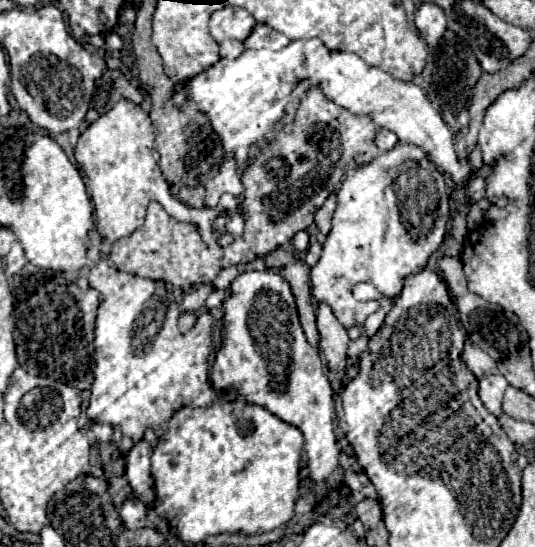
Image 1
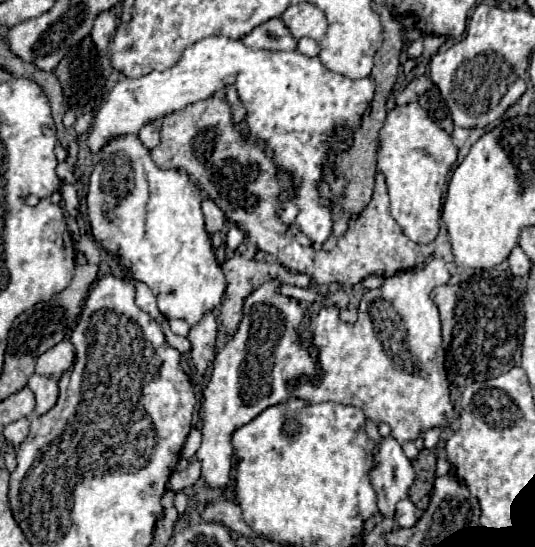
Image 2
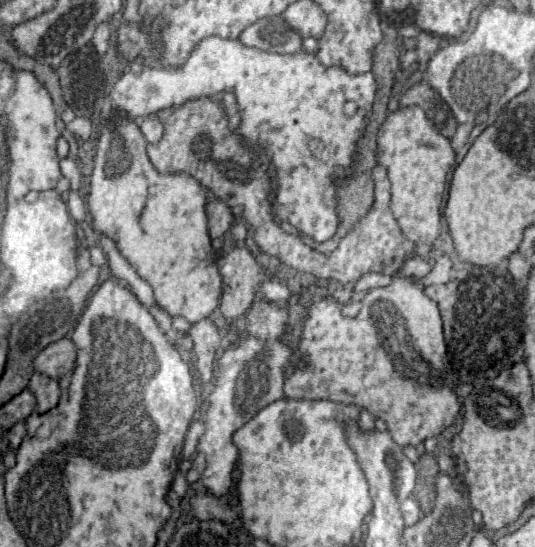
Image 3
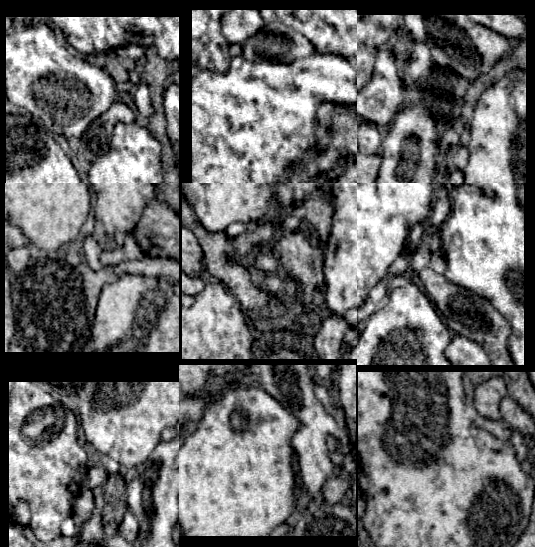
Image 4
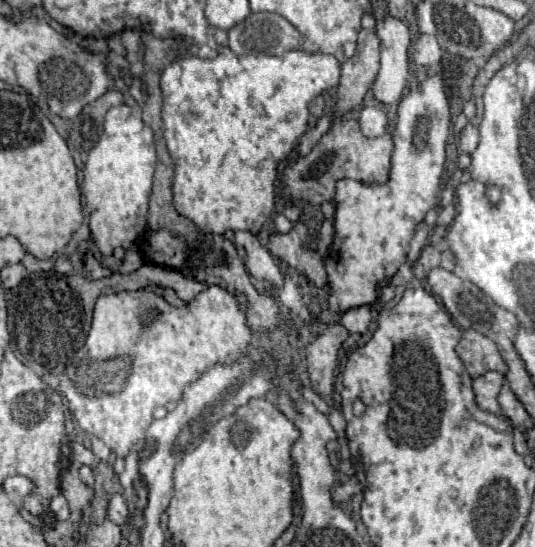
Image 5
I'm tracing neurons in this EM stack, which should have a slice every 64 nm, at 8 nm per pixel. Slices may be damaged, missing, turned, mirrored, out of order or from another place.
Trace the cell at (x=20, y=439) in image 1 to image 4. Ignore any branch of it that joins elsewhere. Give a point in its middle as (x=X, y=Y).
(x=31, y=453)

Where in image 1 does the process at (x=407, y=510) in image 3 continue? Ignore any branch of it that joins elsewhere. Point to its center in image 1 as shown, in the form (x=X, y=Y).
(x=134, y=513)

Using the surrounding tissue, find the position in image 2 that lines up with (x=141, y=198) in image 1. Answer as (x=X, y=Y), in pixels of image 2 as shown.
(x=393, y=198)

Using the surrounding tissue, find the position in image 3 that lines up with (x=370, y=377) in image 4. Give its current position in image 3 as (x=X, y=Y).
(x=165, y=370)

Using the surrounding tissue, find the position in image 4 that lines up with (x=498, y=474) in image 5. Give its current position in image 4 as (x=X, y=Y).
(x=499, y=481)

